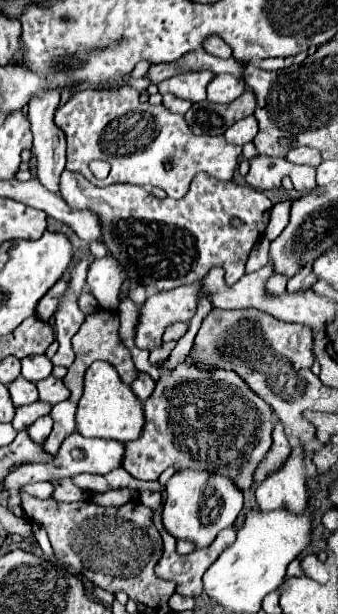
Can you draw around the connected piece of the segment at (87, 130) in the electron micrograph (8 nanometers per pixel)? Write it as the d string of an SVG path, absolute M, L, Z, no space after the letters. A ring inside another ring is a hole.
M131 87L77 91L63 107L57 109L55 123L67 137L67 169L81 173L97 187L113 183L157 185L169 197L179 199L187 193L189 183L197 173L207 173L219 181L231 181L241 157L241 147L225 143L221 135L197 137L189 133L189 125L185 125L183 115L169 113L163 105L141 103L139 93ZM93 159L103 159L111 165L107 179L101 181L91 173L89 163ZM165 159L181 169L165 169Z

